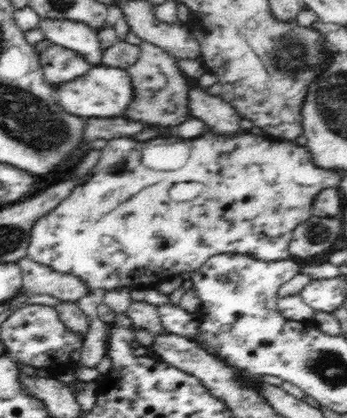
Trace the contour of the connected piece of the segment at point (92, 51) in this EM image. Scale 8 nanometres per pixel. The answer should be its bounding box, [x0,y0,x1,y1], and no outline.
[38,18,105,66]

